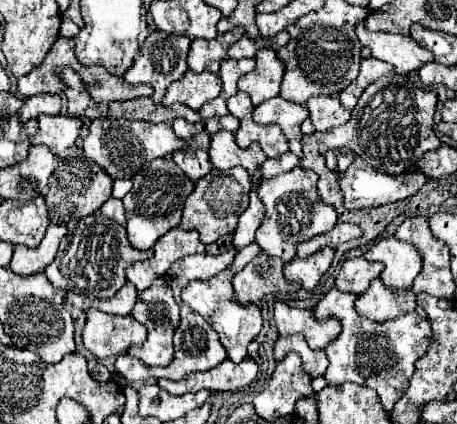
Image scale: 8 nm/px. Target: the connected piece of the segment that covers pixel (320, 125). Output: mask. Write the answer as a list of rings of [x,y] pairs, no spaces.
[[[315,96],[307,100],[309,118],[319,132],[327,132],[335,126],[343,126],[349,120],[349,110],[341,106],[341,102],[333,96]]]

